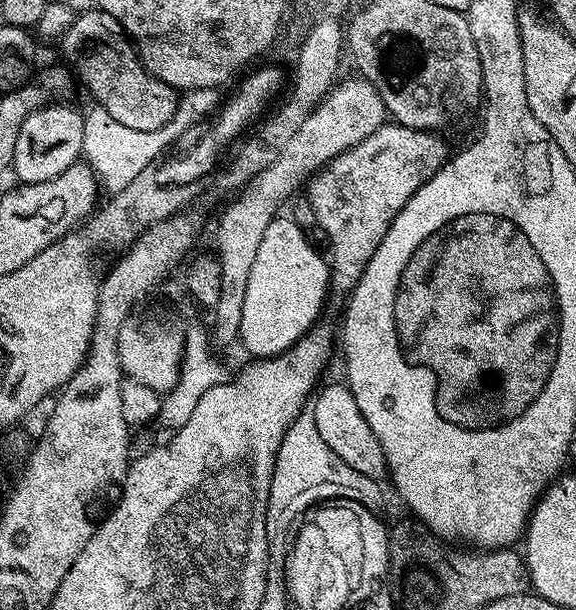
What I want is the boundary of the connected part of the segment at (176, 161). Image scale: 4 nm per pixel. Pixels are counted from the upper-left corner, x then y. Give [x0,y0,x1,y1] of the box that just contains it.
[151,67,283,186]

